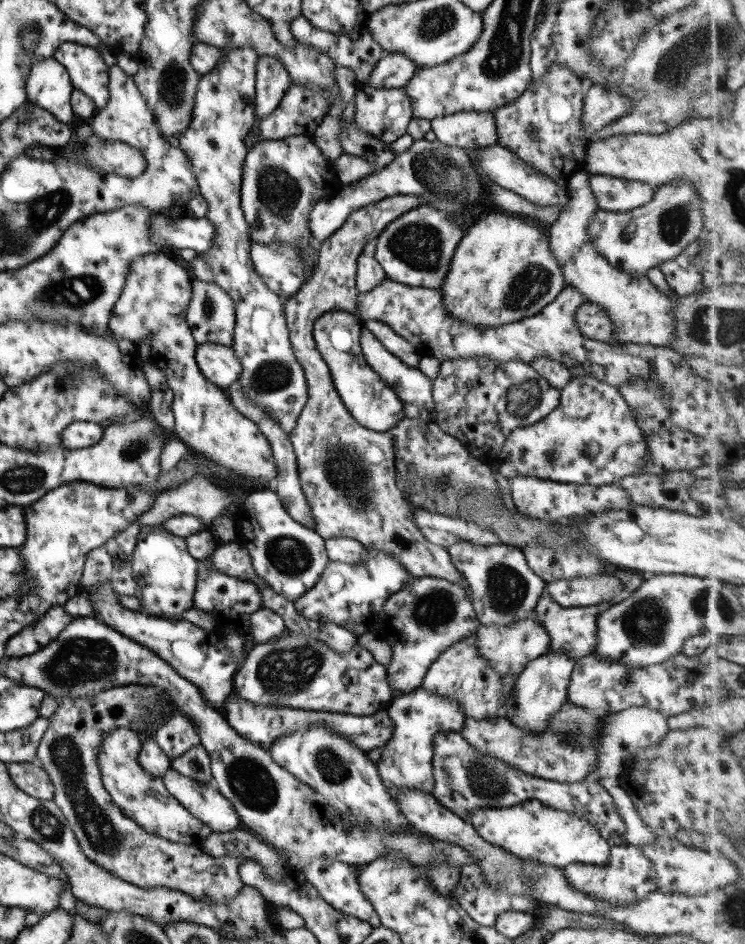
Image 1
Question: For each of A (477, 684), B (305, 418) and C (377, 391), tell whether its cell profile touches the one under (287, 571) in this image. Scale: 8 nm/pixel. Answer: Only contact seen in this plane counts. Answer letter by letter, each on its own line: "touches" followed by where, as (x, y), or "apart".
A: apart
B: touches (317, 534)
C: apart

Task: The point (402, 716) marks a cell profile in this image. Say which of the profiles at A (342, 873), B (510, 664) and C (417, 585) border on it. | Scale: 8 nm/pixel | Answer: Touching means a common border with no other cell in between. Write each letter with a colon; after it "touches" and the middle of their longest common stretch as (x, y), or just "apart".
A: apart
B: apart
C: touches (410, 690)

